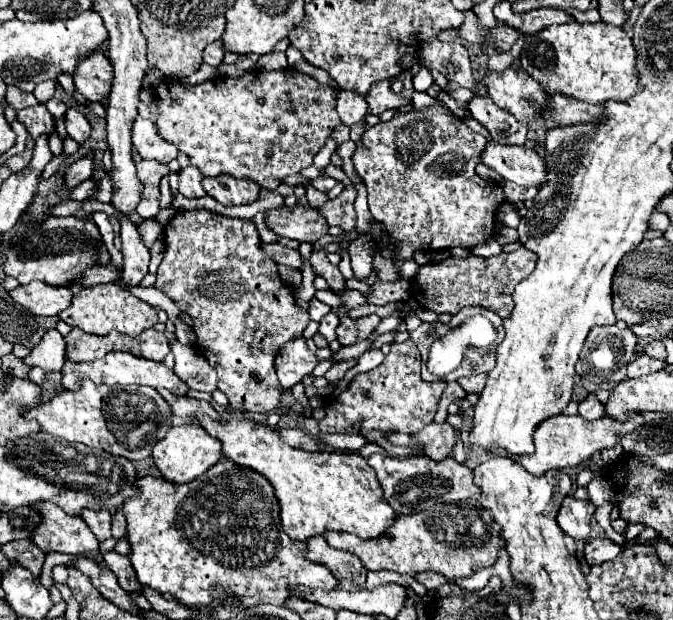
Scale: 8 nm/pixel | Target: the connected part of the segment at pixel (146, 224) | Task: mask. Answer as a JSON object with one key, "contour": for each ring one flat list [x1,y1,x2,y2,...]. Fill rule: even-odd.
{"contour":[[142,218,140,220,140,226,138,226,138,232,140,236,144,238,144,244,152,246,154,240,160,240,162,234,164,234,164,226,160,226,156,222,156,218]]}

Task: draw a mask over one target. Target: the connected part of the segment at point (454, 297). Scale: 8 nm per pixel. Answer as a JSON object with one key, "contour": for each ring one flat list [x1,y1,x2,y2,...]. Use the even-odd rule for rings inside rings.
{"contour":[[520,246,514,252,498,254,490,258,474,256,468,258,446,258,442,262,432,262,418,268,418,274,412,278,410,296,416,300,420,308,432,310,436,314,448,312,456,314,466,306,482,306,492,312,496,312,502,320,512,314,514,300,512,292,518,282,522,282,528,274,532,274,532,268,536,266,538,256,534,252,528,252,528,248]]}

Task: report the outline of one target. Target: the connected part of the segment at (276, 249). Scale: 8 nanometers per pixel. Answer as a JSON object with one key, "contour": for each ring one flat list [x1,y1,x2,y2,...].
{"contour":[[262,242,260,248,268,258,276,260,276,264,286,264,286,266,292,266,292,268,300,268,302,266,302,256,300,256,298,250,286,248,286,246,278,244,278,242,272,242,272,244]]}

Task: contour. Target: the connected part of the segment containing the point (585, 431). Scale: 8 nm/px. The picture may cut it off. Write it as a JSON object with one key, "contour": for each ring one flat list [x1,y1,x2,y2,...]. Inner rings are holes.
{"contour":[[580,414,576,416,554,416,552,420,546,420,544,424,540,424,540,428,536,428,536,436,534,436,534,444,536,444,536,452,528,454,528,456,520,456,520,464,534,476,540,476,552,468,568,468,568,466,580,466,582,460,588,460,592,454,602,452,606,448,614,448,620,444,620,440,626,434,632,434,634,430,638,430,644,424,644,418,640,414,636,414,634,420,630,422,620,422,610,418,608,414,604,414,602,418,590,422,584,420]]}

